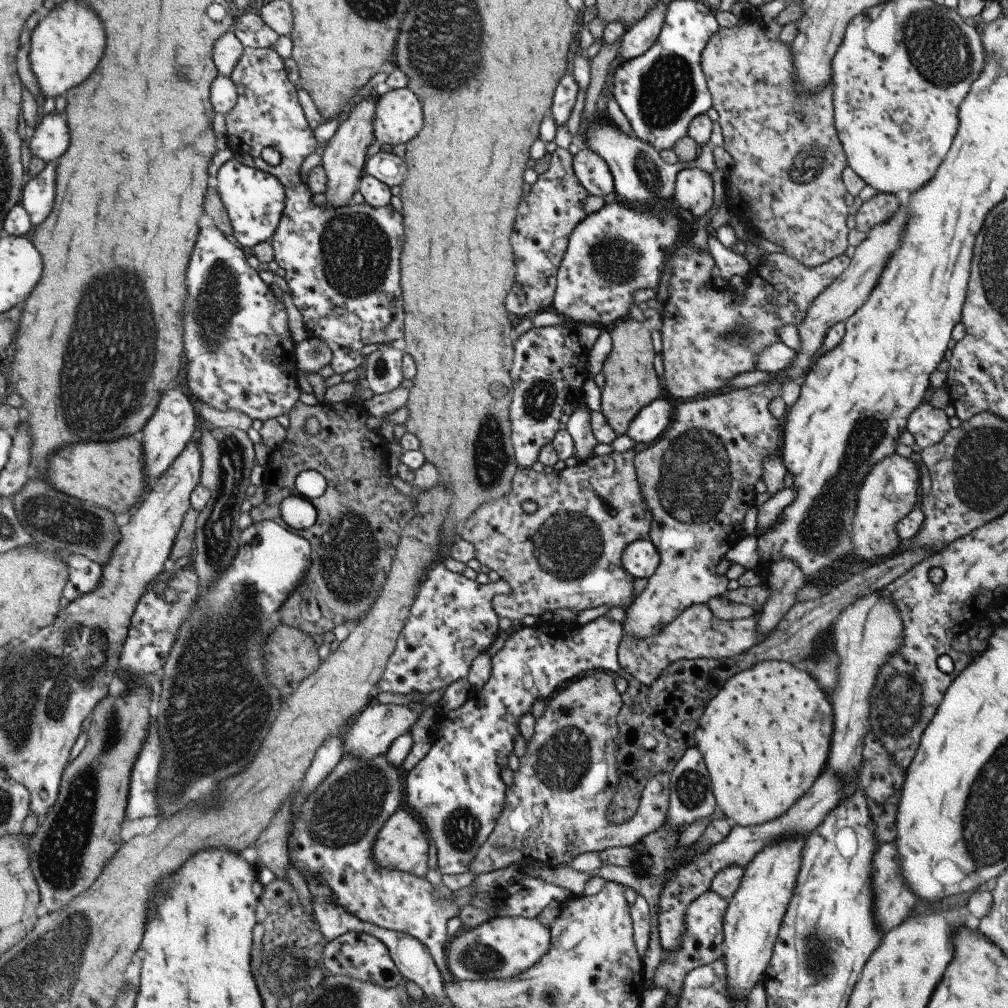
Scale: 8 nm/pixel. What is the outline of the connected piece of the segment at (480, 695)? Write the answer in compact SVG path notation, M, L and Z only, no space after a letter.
M605 616L597 617L583 625L578 625L575 622L568 622L566 625L558 623L558 626L553 626L553 628L551 628L549 634L545 634L543 630L535 626L523 627L517 625L515 632L506 638L501 649L491 657L491 670L487 682L479 688L478 691L471 693L462 706L451 711L446 711L445 714L439 714L439 720L435 720L435 728L433 728L432 731L433 738L431 748L429 748L421 760L418 760L406 773L403 773L402 779L404 805L409 806L409 808L415 812L415 815L417 815L417 818L421 820L421 824L425 826L425 834L431 839L436 849L436 866L442 875L467 872L471 860L473 860L475 854L477 854L477 850L481 848L483 841L491 834L493 826L495 826L495 820L497 820L497 816L501 814L501 808L503 808L503 804L505 804L506 786L501 780L500 770L507 766L507 758L509 755L513 754L513 742L519 735L519 728L517 728L519 719L523 714L531 712L533 702L538 700L545 701L557 688L561 688L565 682L581 676L585 672L596 670L613 672L613 674L624 678L628 683L632 681L632 676L629 676L625 670L621 670L617 662L616 650L621 635L622 630L619 622L613 621Z

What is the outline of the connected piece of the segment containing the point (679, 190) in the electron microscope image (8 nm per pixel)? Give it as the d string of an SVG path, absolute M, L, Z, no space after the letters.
M683 168L675 176L673 198L695 219L709 212L712 200L711 177L699 168Z

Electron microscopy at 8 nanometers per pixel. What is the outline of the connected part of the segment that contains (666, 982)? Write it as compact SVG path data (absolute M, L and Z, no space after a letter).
M707 890L687 906L685 916L683 916L683 934L679 936L679 942L677 942L679 948L671 950L671 952L662 952L661 962L659 962L657 970L653 972L653 984L655 986L663 988L669 996L679 996L687 972L709 964L722 956L723 930L721 928L723 928L723 915L727 903L728 901L725 898Z

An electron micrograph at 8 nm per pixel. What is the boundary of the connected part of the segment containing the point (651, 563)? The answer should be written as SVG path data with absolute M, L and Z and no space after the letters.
M648 538L630 542L621 552L621 568L634 579L647 580L655 572L658 562L657 550Z

